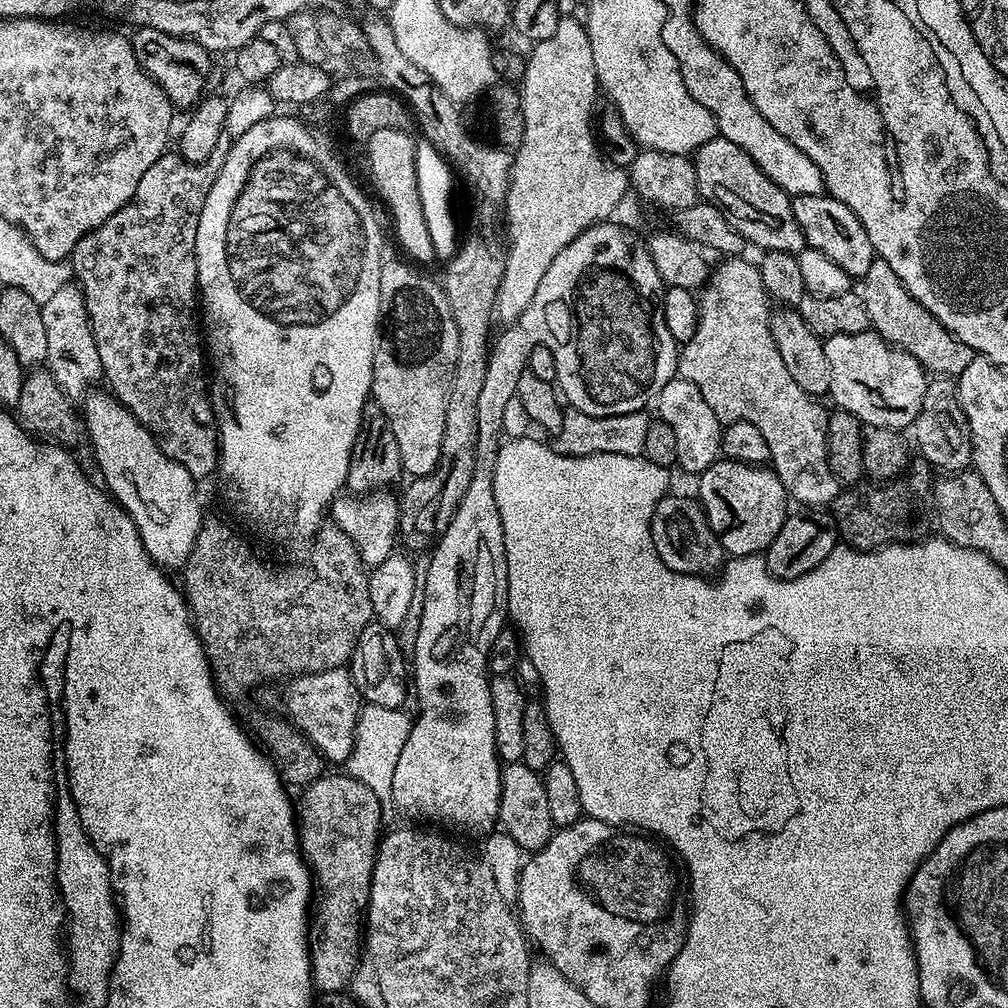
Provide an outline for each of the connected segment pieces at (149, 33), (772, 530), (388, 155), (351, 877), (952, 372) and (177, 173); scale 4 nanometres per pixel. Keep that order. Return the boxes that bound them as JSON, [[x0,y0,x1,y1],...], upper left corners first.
[[130,27,213,109],[698,458,790,557],[366,130,437,265],[296,772,383,994],[858,258,974,378],[70,135,232,478]]

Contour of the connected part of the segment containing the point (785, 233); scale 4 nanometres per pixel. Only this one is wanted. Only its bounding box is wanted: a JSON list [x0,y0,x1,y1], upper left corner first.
[692,134,804,254]

